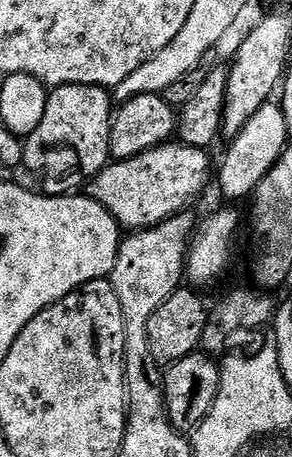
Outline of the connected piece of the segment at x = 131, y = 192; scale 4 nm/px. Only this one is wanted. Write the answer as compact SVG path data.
M184 143L160 145L126 161L113 161L88 182L87 193L116 219L125 231L140 231L163 223L190 208L189 204L211 185L215 161L204 149Z

